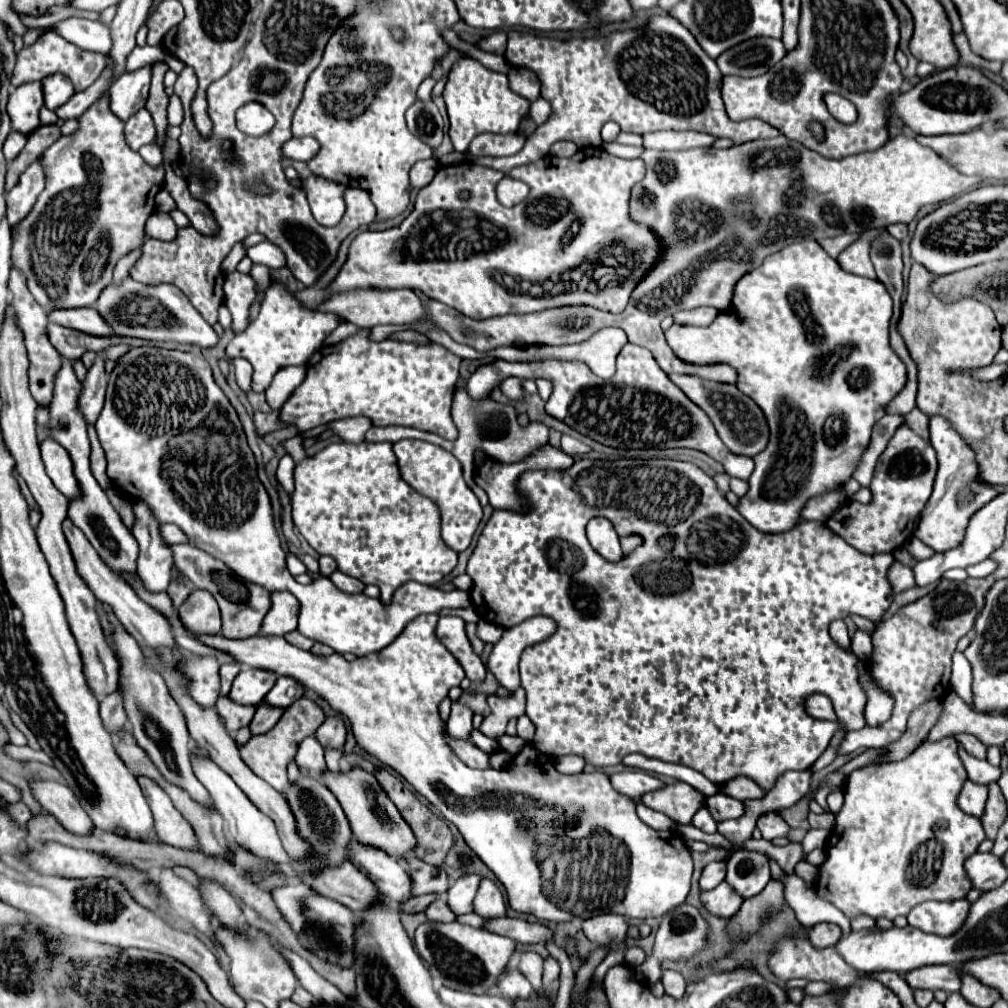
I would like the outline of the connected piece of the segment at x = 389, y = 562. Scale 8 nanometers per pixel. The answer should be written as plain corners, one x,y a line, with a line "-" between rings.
331,443
329,447
321,449
317,455
303,459
301,463
297,463
295,467
295,493
291,497
291,505
293,505
293,523
299,529
299,533
305,537
305,541
319,553
319,555
329,555
337,561
339,571
363,581
363,583
373,583
381,589
381,601
389,603
395,589
401,587
407,581
417,581
423,585
435,585
437,581
441,581
445,575
451,573
451,569
455,567
455,551
447,549
441,541
439,535
439,527
437,527
437,505
433,501
425,501
423,495
419,495
417,491
413,491
399,475
399,467
397,467
397,457
393,453
393,443

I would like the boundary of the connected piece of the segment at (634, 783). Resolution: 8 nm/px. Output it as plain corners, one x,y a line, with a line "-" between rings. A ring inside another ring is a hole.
623,771
623,773
611,775
611,785
615,791
619,791
631,799
639,799
641,795
661,787
663,781
647,775
645,771

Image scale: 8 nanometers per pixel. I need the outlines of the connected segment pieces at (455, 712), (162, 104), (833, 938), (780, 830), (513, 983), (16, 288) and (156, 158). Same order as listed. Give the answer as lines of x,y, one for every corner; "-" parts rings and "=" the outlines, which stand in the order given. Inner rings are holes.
453,703
451,707
451,717
447,721
447,733
451,739
463,739
469,741
471,739
471,731
473,731
473,723
471,723
473,711
461,703
=
155,63
153,65
153,81
151,81
151,91
149,91
149,99
147,99
147,109
151,111
151,117
155,121
155,129
157,129
157,145
163,149
165,145
165,129
167,129
167,93
165,93
165,85
163,85
163,75
167,71
165,63
=
817,923
807,929
807,939
815,949
833,947
841,939
841,929
835,923
=
765,813
759,817
759,831
763,839
771,841
775,837
787,837
791,827
785,823
785,819
779,813
=
512,962
509,964
509,973
499,979
497,987
499,987
501,995
505,999
509,999
509,1001
513,1001
513,999
529,999
529,993
531,993
529,981
523,975
519,975
517,963
=
11,269
9,291
11,291
9,303
17,315
17,325
21,327
21,331
25,335
25,345
27,345
27,353
29,353
29,361
31,361
31,365
29,365
29,389
33,393
33,397
39,401
39,405
47,405
53,397
55,377
61,369
61,355
45,337
45,325
49,323
49,321
45,321
45,309
33,299
33,295
29,293
29,289
25,285
25,275
21,275
21,271
17,271
17,269
=
143,145
139,149
139,155
149,163
149,165
159,165
163,161
163,153
157,145

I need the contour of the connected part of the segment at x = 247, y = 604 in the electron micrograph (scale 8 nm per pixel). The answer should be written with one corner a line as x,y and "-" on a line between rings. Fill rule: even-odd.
189,543
171,545
171,551
173,551
175,567
191,581
191,585
195,589
209,591
217,599
217,603
221,607
221,617
223,617
223,627
221,627
223,637
245,639
245,637
253,637
253,635
259,633
261,621
263,621
263,617
265,617
265,613
269,611
269,605
271,605
269,593
265,593
265,589
261,589
259,585
253,585
249,581
243,581
223,561
209,557
205,551
195,549

